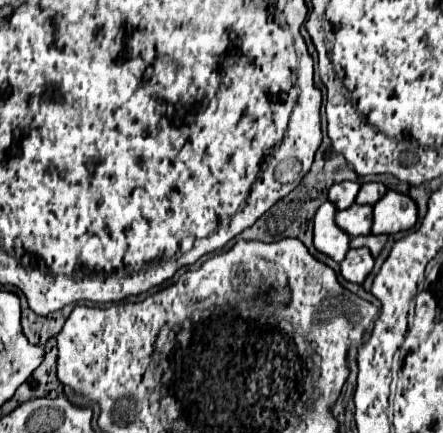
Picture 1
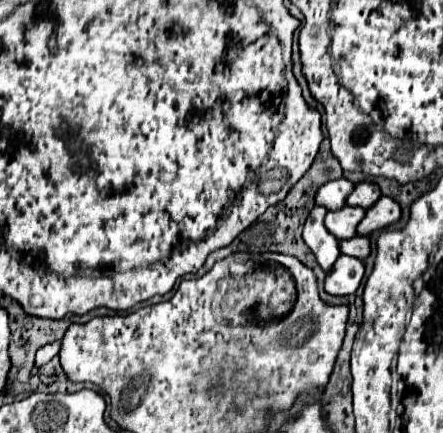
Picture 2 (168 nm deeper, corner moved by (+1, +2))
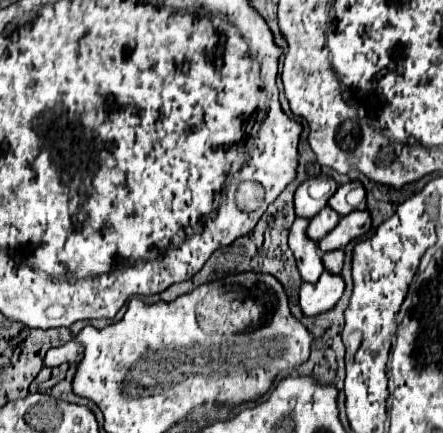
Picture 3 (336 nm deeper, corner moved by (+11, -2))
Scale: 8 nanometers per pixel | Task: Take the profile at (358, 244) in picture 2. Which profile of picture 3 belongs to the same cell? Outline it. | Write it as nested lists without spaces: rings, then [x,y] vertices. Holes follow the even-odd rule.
[[[332,250],[332,252],[322,254],[322,264],[324,264],[324,270],[328,270],[330,274],[340,274],[342,264],[344,264],[344,252]]]

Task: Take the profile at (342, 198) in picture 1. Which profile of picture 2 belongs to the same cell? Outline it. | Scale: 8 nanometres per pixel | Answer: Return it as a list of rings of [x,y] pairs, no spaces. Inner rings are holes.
[[[346,178],[326,182],[318,192],[316,192],[316,204],[326,206],[328,210],[338,210],[346,206],[346,198],[354,190],[354,184]]]

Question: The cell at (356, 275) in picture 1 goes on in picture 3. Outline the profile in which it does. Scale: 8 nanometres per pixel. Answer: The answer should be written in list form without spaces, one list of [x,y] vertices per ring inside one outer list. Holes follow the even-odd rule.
[[[324,272],[320,280],[314,284],[304,282],[298,294],[302,314],[318,316],[322,312],[328,312],[340,300],[342,292],[344,292],[344,280],[340,276],[328,276],[328,272]]]

